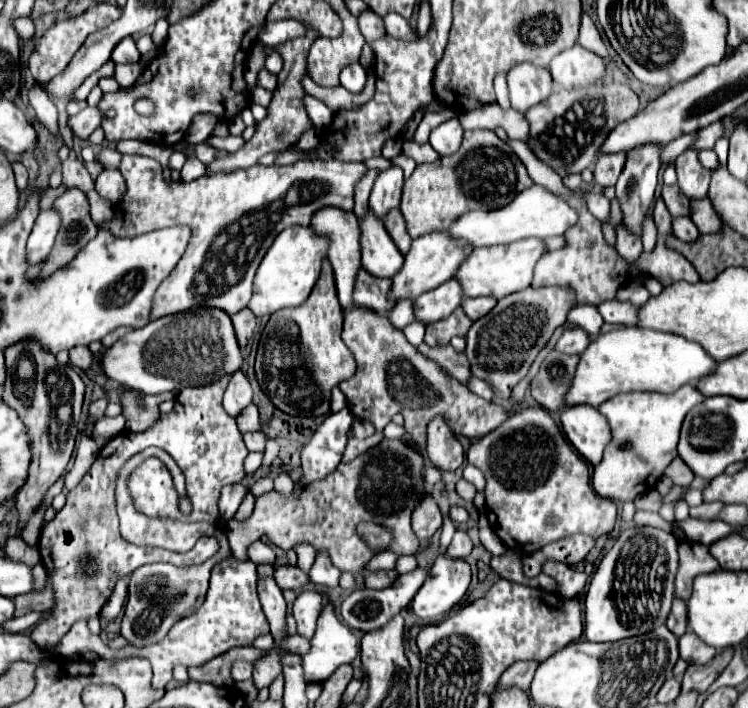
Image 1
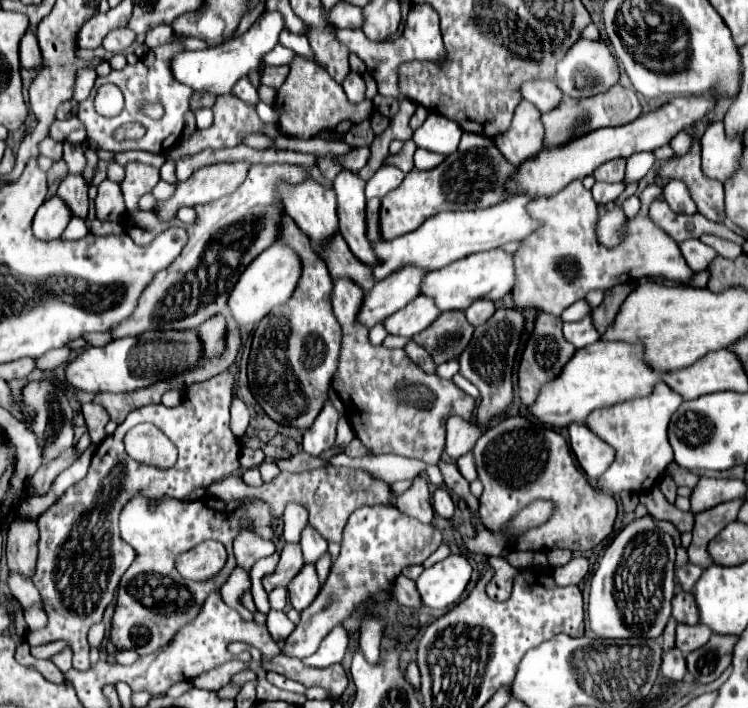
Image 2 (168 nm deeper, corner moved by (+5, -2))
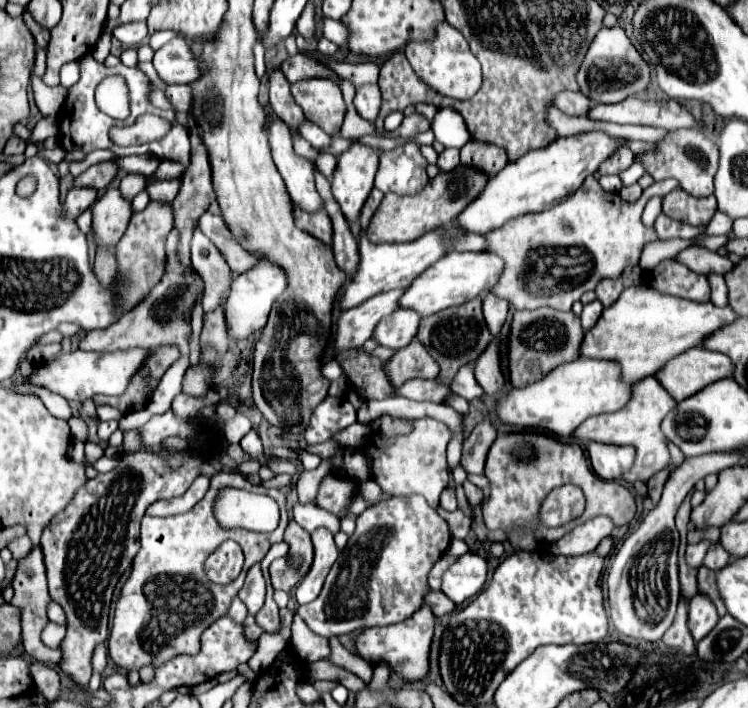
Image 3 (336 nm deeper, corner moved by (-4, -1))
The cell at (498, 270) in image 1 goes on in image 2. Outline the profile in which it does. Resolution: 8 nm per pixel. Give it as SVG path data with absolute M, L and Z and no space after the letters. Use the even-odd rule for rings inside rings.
M496 248L488 252L470 254L458 262L452 262L440 270L432 270L426 274L422 282L422 294L434 298L440 310L466 310L474 300L488 298L492 302L502 300L514 288L514 256Z

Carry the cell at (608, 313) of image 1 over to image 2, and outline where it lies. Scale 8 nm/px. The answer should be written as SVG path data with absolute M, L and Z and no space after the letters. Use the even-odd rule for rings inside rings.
M578 300L576 304L572 304L572 306L568 306L564 312L562 312L562 320L564 322L576 322L576 320L580 320L580 318L584 318L584 316L590 316L592 314L592 306L586 302L586 300Z

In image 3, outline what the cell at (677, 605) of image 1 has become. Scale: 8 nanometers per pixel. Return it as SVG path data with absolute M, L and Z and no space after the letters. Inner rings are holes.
M703 567L703 569L699 569L697 581L699 581L699 589L711 597L711 601L715 603L719 615L723 617L727 613L727 609L725 609L725 603L723 603L723 599L719 595L719 589L717 589L717 573L707 569L707 567Z

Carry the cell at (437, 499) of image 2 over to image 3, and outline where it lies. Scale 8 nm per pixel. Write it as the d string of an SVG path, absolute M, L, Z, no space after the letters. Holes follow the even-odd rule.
M453 487L443 489L443 493L441 493L441 507L445 511L455 511L457 509L457 499L455 499L455 489Z

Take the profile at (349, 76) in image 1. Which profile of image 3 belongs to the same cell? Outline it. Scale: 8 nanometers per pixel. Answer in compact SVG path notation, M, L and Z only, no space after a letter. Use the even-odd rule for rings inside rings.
M361 85L355 93L355 107L357 113L375 123L375 117L379 117L379 105L381 105L381 91L377 85Z

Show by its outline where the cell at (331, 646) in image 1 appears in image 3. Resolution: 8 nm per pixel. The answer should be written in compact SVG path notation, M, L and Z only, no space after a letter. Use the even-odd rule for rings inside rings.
M297 614L294 615L293 627L291 627L291 645L305 663L313 663L313 661L325 659L329 655L327 639L313 633Z

